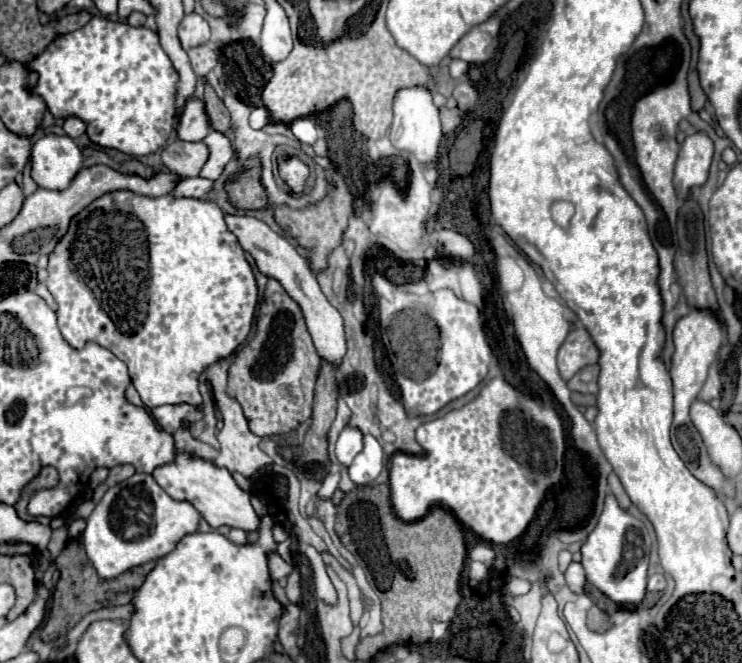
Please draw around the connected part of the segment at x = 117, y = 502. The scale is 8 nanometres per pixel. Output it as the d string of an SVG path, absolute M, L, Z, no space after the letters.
M134 474L132 478L106 490L92 514L86 518L82 532L84 550L98 576L116 578L122 572L170 554L182 536L198 530L200 514L190 502L172 500L150 474Z

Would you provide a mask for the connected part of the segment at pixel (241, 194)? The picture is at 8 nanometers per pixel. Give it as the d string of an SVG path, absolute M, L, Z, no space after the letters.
M248 158L244 162L244 170L234 182L226 182L224 190L228 192L228 200L240 210L262 210L268 208L268 196L260 182L262 164L260 158Z

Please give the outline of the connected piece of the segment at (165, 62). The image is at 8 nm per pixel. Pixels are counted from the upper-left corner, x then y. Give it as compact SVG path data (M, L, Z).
M96 16L86 26L58 36L26 66L40 74L34 92L46 100L50 112L56 118L68 118L72 114L82 118L88 126L90 140L104 148L116 148L128 156L146 156L158 152L176 128L174 102L178 74L162 50L158 34L148 28L134 28L128 22L112 22L110 18Z

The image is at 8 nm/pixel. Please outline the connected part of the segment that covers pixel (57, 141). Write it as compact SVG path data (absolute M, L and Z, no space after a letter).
M46 134L32 144L32 180L46 190L64 190L82 170L84 154L70 136Z

